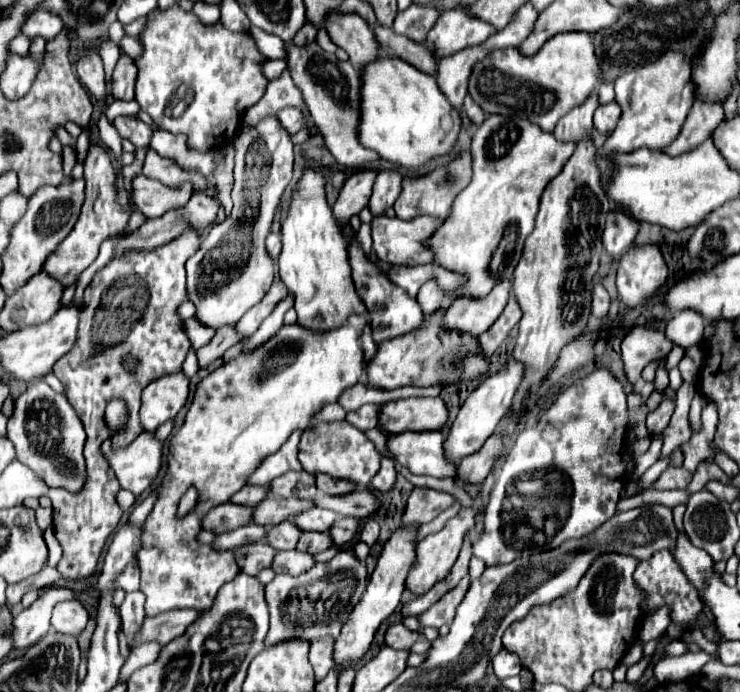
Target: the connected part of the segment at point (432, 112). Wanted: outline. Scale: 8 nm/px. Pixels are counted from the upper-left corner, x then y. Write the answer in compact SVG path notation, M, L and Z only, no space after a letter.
M380 57L362 73L362 83L362 121L358 135L364 147L374 149L390 163L410 169L418 169L454 149L462 129L462 115L438 89L436 77L418 73L406 61Z

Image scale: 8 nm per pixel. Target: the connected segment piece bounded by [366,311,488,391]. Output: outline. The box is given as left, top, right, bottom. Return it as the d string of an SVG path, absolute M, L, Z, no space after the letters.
M444 311L434 317L434 321L424 321L422 329L418 333L410 333L410 337L400 337L398 341L384 341L382 353L380 345L376 355L366 367L366 385L372 389L398 389L398 387L430 387L436 383L460 383L478 379L488 369L488 359L482 355L476 355L478 351L478 339L474 335L464 333L450 333L442 329L442 317Z

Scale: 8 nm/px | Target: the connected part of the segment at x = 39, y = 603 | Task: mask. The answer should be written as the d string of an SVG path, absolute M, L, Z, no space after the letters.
M48 585L48 587L44 587L40 591L38 599L28 609L22 609L16 615L16 619L14 619L14 633L12 633L14 647L16 649L26 649L26 647L32 647L38 639L42 639L48 633L48 629L50 629L50 615L52 615L54 605L58 601L66 601L66 599L74 599L74 591L70 587L66 587L66 585L62 585L62 587L60 585Z

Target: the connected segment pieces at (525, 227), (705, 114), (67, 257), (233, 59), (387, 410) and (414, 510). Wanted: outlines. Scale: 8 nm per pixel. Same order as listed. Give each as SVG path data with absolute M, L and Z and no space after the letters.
M504 115L484 119L472 137L472 179L468 187L454 199L446 223L422 241L422 245L432 251L436 265L466 277L466 283L450 295L444 293L434 279L424 283L416 295L424 315L448 309L448 305L460 297L482 299L498 281L512 279L524 239L534 229L540 195L548 181L564 167L572 151L574 143L560 143L552 133L542 131L526 119Z
M696 101L678 133L678 137L662 151L668 151L670 155L684 153L686 149L694 149L698 141L704 141L712 135L712 131L720 125L724 117L724 109L718 103L702 103Z
M90 141L90 149L88 149L88 155L84 161L84 179L86 179L86 201L84 201L80 219L74 225L72 233L56 247L56 251L52 251L48 255L48 259L42 265L42 271L48 273L50 277L58 279L64 287L70 287L78 279L78 275L98 257L98 247L104 241L104 237L110 237L110 235L118 233L120 229L124 229L124 225L130 217L128 211L124 211L116 205L116 189L114 189L116 171L112 167L110 155L96 141Z
M170 7L166 11L154 9L148 17L148 29L140 35L144 53L136 59L136 101L142 111L146 111L160 129L174 135L186 135L190 149L204 151L230 145L240 127L242 113L258 103L266 91L268 79L260 71L264 55L256 49L256 43L246 37L246 33L232 33L220 23L202 25L194 13L186 13L180 7Z
M408 397L382 407L380 427L390 433L442 429L448 421L448 407L440 397Z
M414 487L408 499L408 507L402 517L402 523L404 525L428 523L454 503L456 503L456 497L446 491L436 491L430 487Z

